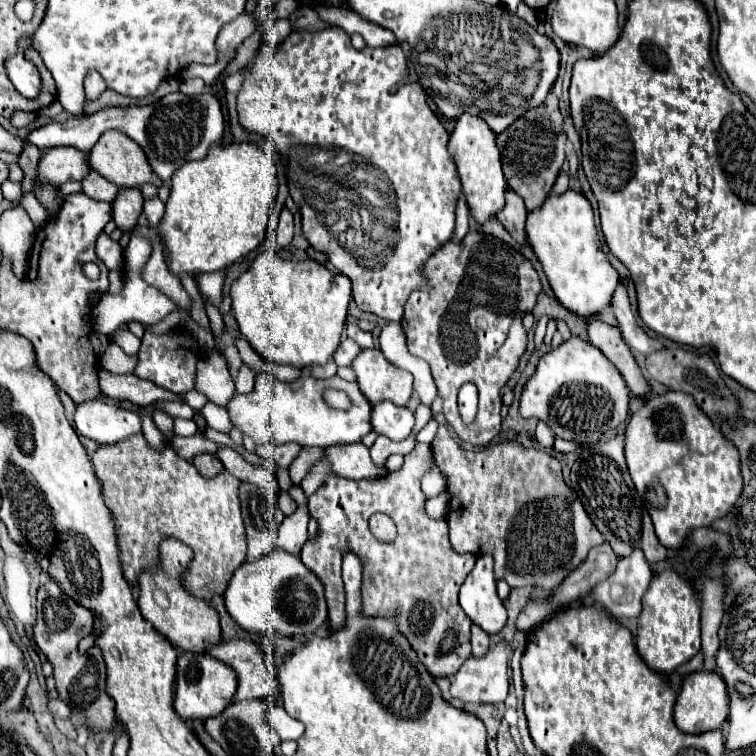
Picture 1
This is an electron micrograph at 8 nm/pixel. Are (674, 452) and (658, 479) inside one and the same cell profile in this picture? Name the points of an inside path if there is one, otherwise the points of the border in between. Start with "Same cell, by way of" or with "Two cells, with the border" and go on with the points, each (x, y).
Same cell, by way of (667, 445)

